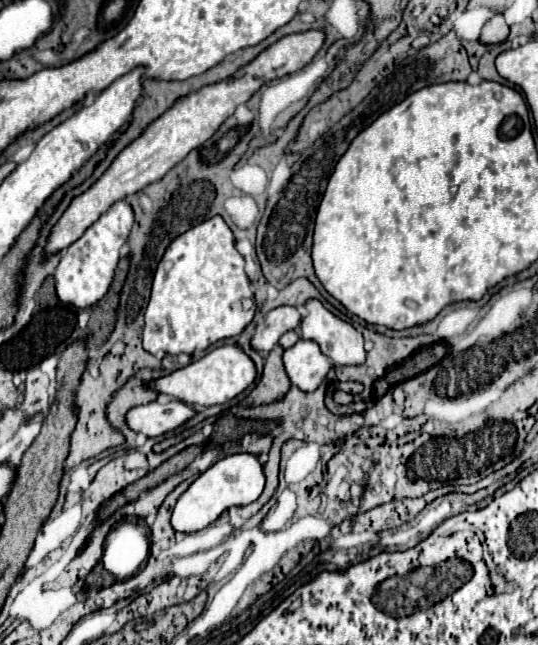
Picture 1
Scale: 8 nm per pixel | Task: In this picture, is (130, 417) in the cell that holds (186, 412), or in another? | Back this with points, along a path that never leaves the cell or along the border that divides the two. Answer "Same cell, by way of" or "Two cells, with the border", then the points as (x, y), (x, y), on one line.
Same cell, by way of (140, 419)

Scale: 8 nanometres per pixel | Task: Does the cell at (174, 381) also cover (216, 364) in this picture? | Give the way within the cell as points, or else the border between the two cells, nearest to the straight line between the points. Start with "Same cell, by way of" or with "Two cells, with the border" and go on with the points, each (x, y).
Same cell, by way of (197, 380)

